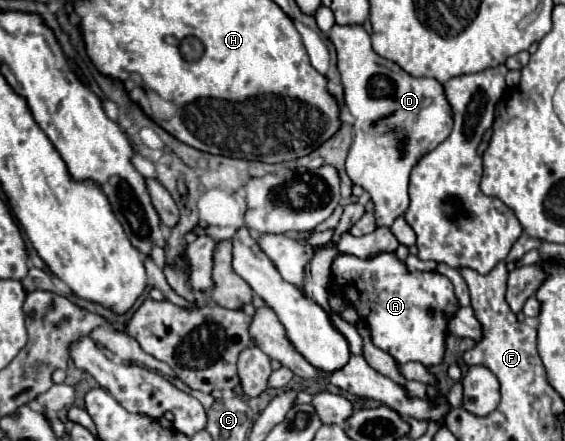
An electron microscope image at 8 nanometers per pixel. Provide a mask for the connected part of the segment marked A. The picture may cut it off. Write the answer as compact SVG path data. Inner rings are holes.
M394 253L374 259L340 255L332 263L332 277L338 291L356 307L372 331L372 343L390 353L400 365L418 361L426 367L438 365L444 355L446 325L458 309L452 283L440 273L408 273ZM352 277L352 283L350 283ZM434 311L444 311L444 319Z

